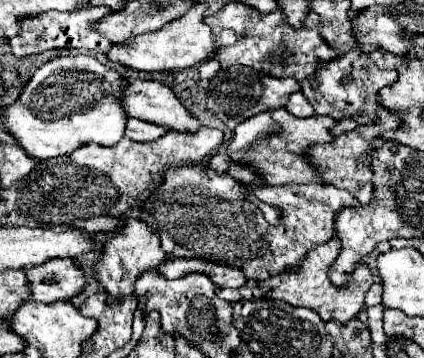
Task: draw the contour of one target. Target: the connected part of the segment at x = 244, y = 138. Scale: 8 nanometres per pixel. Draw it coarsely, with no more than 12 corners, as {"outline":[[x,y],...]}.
{"outline":[[271,113],[239,123],[229,141],[229,153],[243,151],[251,141],[273,133]]}

